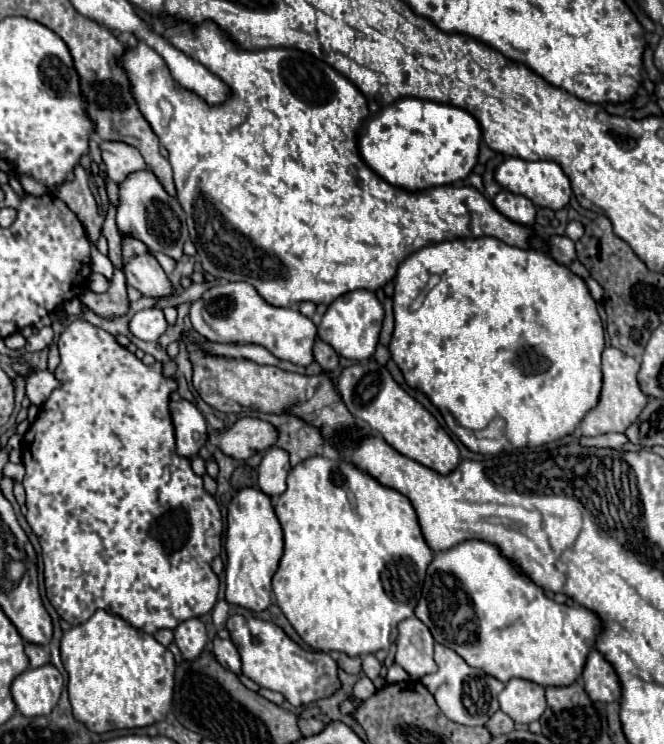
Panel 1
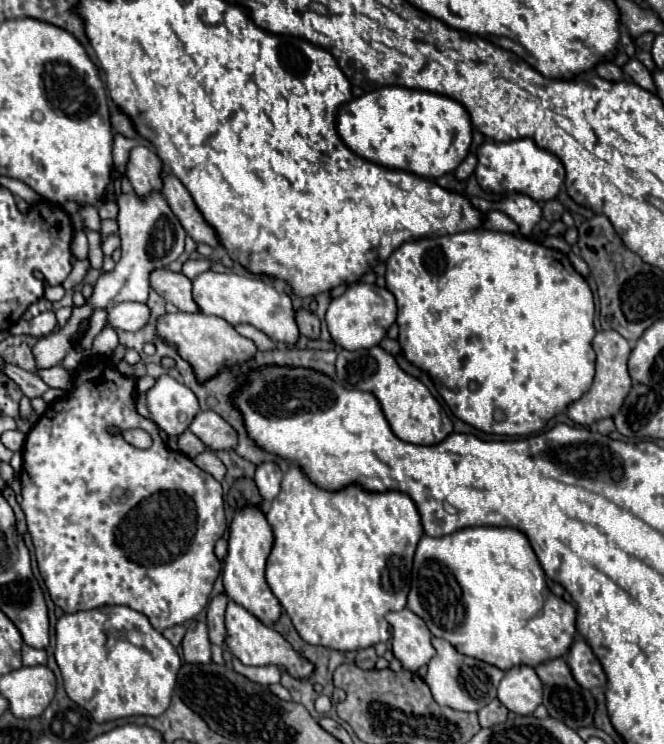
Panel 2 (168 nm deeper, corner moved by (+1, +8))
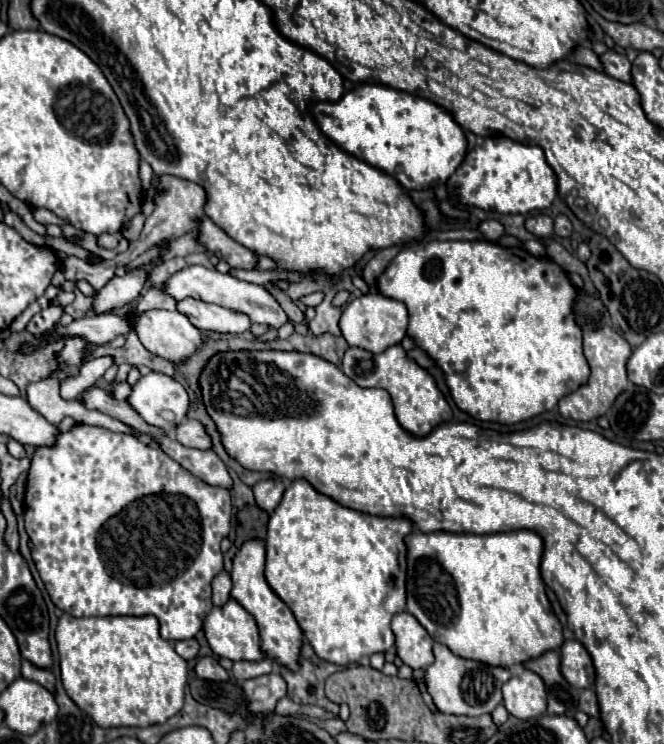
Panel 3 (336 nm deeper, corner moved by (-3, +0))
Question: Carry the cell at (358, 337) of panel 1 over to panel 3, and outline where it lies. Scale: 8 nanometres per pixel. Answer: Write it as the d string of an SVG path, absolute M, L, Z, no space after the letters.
M365 294L349 302L339 322L341 332L349 342L349 346L359 346L369 352L383 352L385 348L399 344L407 334L407 324L409 324L409 316L405 304L399 300L385 298L381 294Z

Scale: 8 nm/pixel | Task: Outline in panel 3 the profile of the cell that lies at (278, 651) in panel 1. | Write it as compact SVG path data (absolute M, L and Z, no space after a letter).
M229 598L227 604L213 606L209 610L209 614L203 618L203 632L205 632L205 638L211 646L211 650L217 656L223 656L229 660L261 660L261 658L265 658L265 654L261 652L261 646L259 646L259 630L257 630L253 616L233 598Z

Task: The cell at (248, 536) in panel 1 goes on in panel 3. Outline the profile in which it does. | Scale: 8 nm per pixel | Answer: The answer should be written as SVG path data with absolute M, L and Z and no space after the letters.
M247 540L237 556L233 558L233 590L231 598L235 598L257 622L261 634L261 650L265 656L273 658L277 664L285 666L291 672L299 670L299 654L301 654L301 640L303 632L289 610L289 606L271 590L265 580L265 544L261 540Z

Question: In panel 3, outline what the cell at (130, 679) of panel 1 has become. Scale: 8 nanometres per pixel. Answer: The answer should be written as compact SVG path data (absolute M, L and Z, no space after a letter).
M63 614L59 618L57 630L57 648L59 648L59 666L61 666L61 680L69 694L69 698L85 712L89 714L97 726L101 728L113 728L113 726L151 726L151 724L163 724L171 716L175 716L183 708L185 698L185 686L187 686L187 662L173 650L173 642L163 640L159 634L159 620L155 616L105 616L105 618L75 618L71 614Z

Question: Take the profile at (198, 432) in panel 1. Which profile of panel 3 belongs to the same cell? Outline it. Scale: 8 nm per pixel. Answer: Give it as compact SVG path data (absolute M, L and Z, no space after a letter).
M149 372L141 376L127 398L131 408L153 426L171 432L187 414L189 398L185 388L167 374Z

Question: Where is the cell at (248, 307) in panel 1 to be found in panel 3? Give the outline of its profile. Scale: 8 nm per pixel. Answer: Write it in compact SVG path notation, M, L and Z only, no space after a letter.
M185 266L179 272L171 274L163 282L163 292L169 294L171 298L175 298L177 302L183 298L195 298L195 300L211 302L211 304L217 304L223 308L233 308L237 312L245 312L253 322L269 324L271 328L281 328L289 320L287 314L283 312L283 308L279 306L279 302L263 286L243 282L231 274L221 274L221 272L209 270L205 266Z

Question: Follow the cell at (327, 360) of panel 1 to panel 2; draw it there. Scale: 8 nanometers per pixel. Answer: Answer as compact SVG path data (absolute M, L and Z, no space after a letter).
M297 310L297 326L299 326L299 332L309 340L317 340L321 336L321 322L313 312Z

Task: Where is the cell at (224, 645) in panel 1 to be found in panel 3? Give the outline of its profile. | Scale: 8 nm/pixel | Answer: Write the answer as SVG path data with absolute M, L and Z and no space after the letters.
M223 570L213 578L213 604L223 606L229 600L229 592L231 592L231 576L229 572Z

